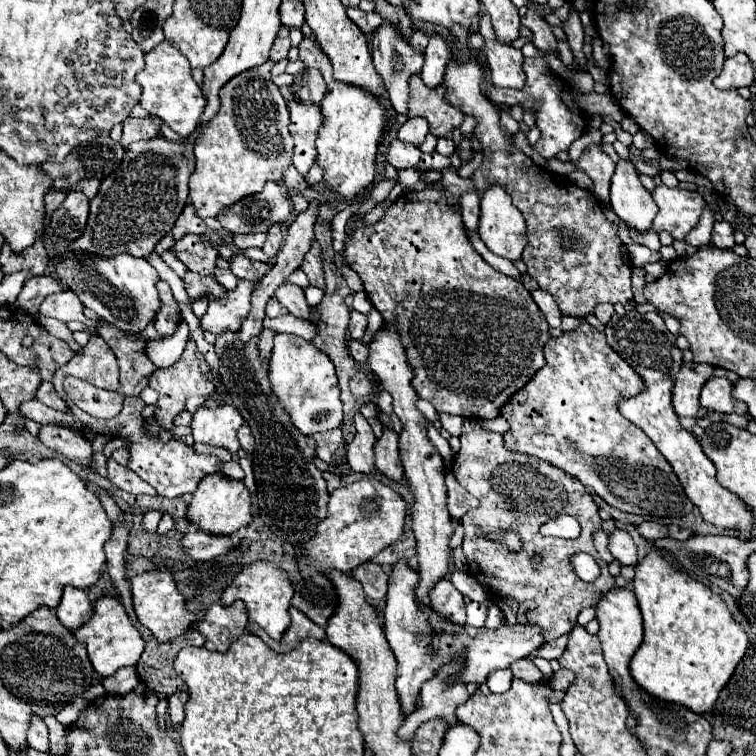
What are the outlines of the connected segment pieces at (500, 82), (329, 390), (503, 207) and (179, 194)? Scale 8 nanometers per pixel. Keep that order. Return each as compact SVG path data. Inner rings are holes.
M480 15L478 33L484 37L486 43L482 55L486 57L486 63L490 67L492 83L496 87L520 89L526 81L526 75L522 73L522 61L524 61L522 51L514 49L512 45L504 45L496 39L488 15Z
M276 333L268 377L274 395L280 399L280 403L284 405L286 413L290 415L292 423L300 433L314 435L318 431L340 427L342 401L334 363L330 361L330 357L326 357L326 353L322 353L310 341L288 333Z
M488 185L480 197L480 225L478 225L478 235L486 243L486 247L504 259L516 261L522 255L522 249L528 245L526 237L526 223L522 213L512 205L510 195L498 187L498 185Z
M198 131L186 141L188 145L172 143L164 137L132 143L126 149L122 167L118 167L100 185L100 191L90 201L90 217L82 237L70 243L72 251L96 253L112 257L130 253L134 257L146 257L154 245L172 231L178 215L188 201L188 177L194 171L192 143Z

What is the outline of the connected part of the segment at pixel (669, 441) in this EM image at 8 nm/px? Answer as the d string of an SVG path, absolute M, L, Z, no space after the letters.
M636 311L624 313L624 315L612 315L612 319L606 323L606 339L608 345L640 375L644 389L634 397L622 397L618 401L620 413L630 419L634 425L638 425L658 447L658 451L668 459L674 473L678 475L688 499L700 509L702 517L718 527L738 529L746 539L750 539L752 529L752 515L750 509L726 487L722 487L716 481L716 467L702 451L696 437L686 431L674 409L672 409L672 387L674 377L680 371L682 365L682 351L676 345L676 335L672 335L660 313L646 313L644 317Z

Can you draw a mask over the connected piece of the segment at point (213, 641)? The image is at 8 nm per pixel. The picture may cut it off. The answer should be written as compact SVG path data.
M216 599L205 611L204 619L196 623L196 629L206 637L204 647L226 653L228 647L244 633L248 623L246 605L242 605L242 601L234 601L234 605L222 605L220 599Z

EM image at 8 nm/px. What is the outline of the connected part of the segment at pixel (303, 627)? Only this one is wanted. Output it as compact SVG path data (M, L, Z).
M290 607L291 623L290 627L284 631L284 637L280 641L270 639L262 629L258 629L258 625L248 625L246 629L254 635L258 635L268 647L272 647L278 653L288 653L298 645L298 639L306 639L306 637L314 637L314 639L326 639L326 631L322 627L318 627L316 623L312 623L304 613L300 613L298 609Z

